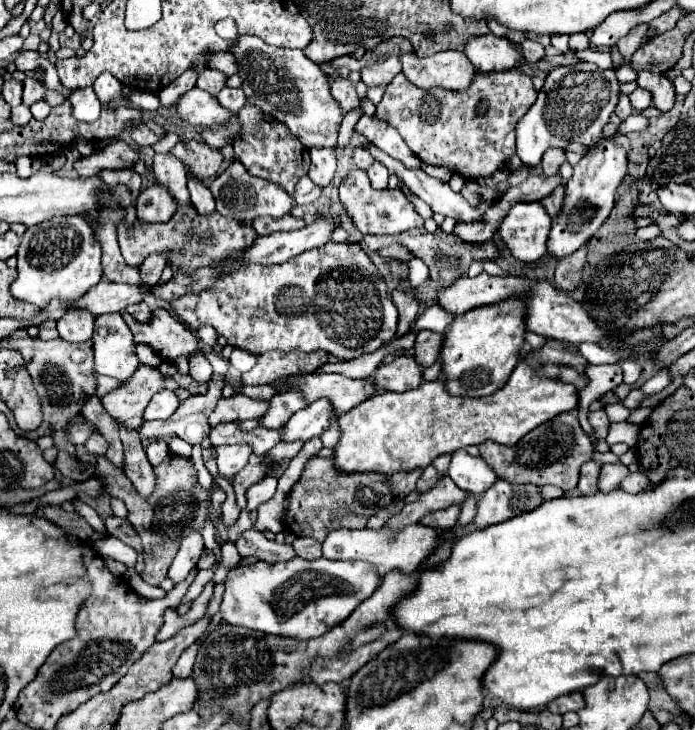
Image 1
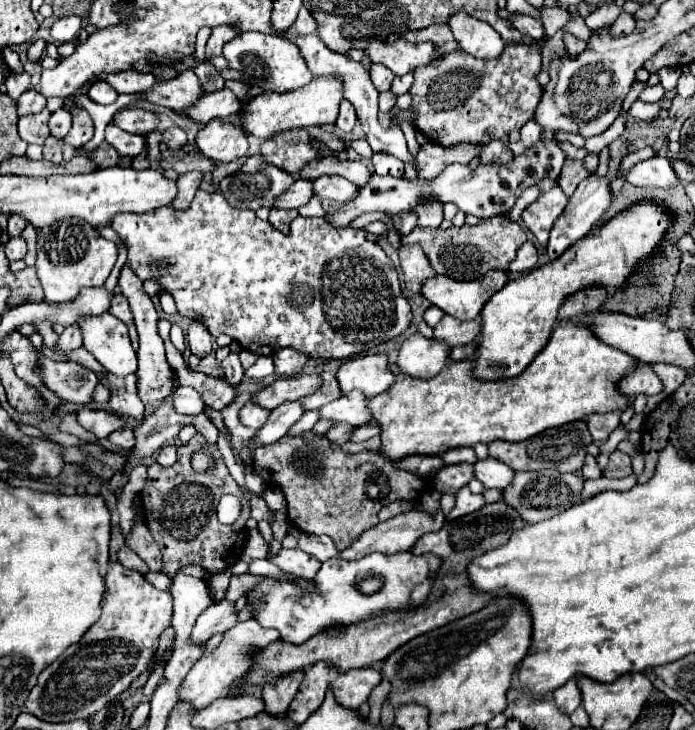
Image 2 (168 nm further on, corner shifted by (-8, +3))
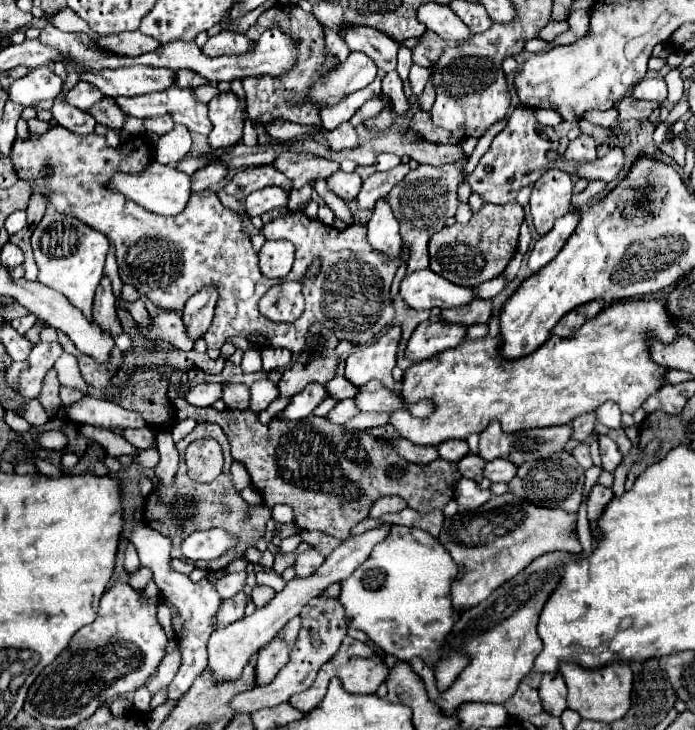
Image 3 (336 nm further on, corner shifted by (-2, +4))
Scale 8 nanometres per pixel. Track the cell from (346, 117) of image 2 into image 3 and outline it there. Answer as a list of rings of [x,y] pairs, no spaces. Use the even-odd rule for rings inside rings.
[[[343,122],[339,124],[333,132],[327,134],[327,140],[329,140],[329,146],[333,150],[343,150],[343,148],[353,148],[357,146],[357,134],[355,134],[355,126],[351,122]]]

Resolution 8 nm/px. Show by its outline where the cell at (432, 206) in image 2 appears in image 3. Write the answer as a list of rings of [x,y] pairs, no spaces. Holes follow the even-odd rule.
[[[463,156],[461,160],[443,166],[419,164],[415,170],[409,170],[409,174],[385,196],[385,202],[391,206],[393,216],[401,226],[401,238],[409,248],[407,274],[429,266],[427,242],[431,234],[439,232],[445,226],[445,220],[457,210],[457,186],[463,180],[463,168],[467,166],[467,160],[469,156]]]

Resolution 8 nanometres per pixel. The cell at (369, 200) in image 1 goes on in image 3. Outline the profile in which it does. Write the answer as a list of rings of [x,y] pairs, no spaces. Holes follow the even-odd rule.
[[[293,152],[277,156],[273,166],[293,182],[293,188],[311,184],[317,178],[327,178],[339,170],[339,164],[327,158],[315,154],[293,154]]]

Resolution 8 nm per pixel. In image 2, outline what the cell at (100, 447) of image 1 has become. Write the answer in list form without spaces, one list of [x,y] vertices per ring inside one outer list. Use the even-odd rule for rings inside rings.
[[[125,427],[125,429],[119,429],[119,431],[111,433],[109,441],[113,441],[115,445],[121,445],[125,449],[133,449],[135,447],[135,433],[133,433],[133,429]]]

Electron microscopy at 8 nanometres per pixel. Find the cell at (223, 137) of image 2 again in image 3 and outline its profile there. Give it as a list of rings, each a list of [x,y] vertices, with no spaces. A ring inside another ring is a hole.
[[[233,92],[227,94],[219,94],[209,102],[209,120],[213,122],[213,130],[209,132],[209,144],[215,150],[225,150],[225,148],[233,148],[235,144],[241,142],[243,138],[243,106],[237,100],[237,96]]]

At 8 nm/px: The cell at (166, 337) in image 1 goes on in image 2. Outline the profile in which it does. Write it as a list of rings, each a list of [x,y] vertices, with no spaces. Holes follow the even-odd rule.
[[[117,295],[117,299],[113,299],[113,303],[109,303],[109,313],[115,315],[117,319],[121,319],[123,323],[127,323],[129,335],[131,335],[131,339],[135,339],[135,323],[133,323],[127,299],[123,295]]]

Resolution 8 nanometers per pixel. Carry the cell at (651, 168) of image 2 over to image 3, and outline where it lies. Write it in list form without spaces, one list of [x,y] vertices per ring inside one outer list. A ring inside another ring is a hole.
[[[613,148],[607,156],[597,158],[595,162],[589,162],[589,164],[575,164],[575,162],[567,162],[565,158],[559,158],[549,168],[559,168],[569,174],[579,174],[581,178],[587,178],[587,180],[611,182],[617,178],[617,174],[623,170],[623,166],[625,166],[623,148]]]

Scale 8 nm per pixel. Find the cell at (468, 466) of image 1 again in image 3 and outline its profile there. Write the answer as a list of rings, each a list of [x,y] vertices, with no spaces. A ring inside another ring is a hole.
[[[491,460],[491,462],[485,462],[485,468],[483,468],[483,476],[489,478],[491,482],[511,482],[517,474],[517,466],[507,462],[507,460]]]

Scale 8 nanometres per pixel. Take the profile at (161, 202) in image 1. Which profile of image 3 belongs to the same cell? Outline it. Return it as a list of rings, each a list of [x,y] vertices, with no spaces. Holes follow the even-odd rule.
[[[223,162],[207,164],[191,176],[191,190],[201,192],[201,190],[207,190],[207,188],[215,188],[225,178],[225,174],[227,174],[227,168],[223,166]]]

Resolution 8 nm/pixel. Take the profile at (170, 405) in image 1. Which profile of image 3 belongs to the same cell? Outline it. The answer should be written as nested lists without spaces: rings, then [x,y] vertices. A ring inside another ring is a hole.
[[[197,384],[183,394],[185,402],[191,406],[211,406],[215,400],[221,398],[221,384]]]

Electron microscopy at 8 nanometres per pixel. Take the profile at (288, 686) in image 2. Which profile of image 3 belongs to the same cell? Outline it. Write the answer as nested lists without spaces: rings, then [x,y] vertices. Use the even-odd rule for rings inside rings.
[[[293,618],[291,622],[287,622],[285,630],[281,630],[281,634],[277,634],[267,644],[267,648],[259,652],[257,666],[255,666],[255,680],[259,686],[271,684],[277,672],[289,662],[289,654],[295,646],[299,628],[301,628],[301,618]]]

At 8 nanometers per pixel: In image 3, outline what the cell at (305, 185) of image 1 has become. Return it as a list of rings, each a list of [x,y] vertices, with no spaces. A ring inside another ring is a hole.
[[[271,186],[271,188],[263,188],[257,190],[255,194],[249,194],[245,198],[245,210],[251,216],[261,216],[273,208],[283,208],[287,206],[289,200],[289,192],[279,188],[279,186]]]

